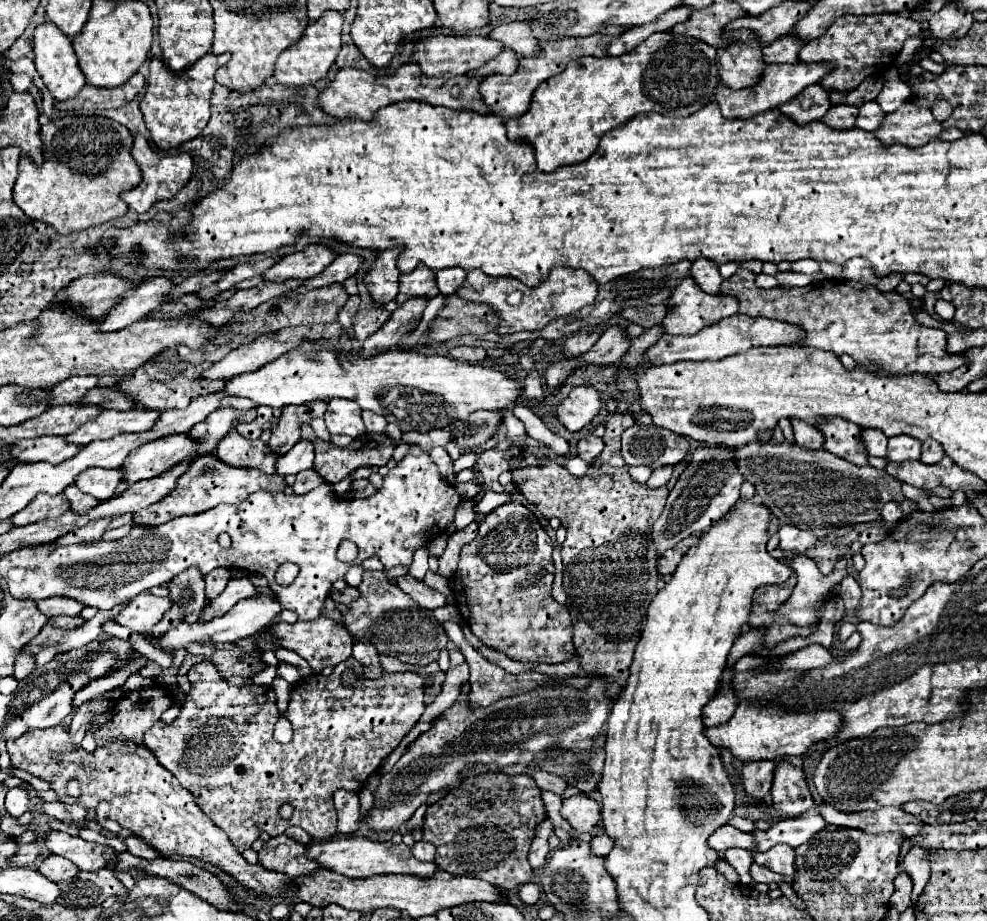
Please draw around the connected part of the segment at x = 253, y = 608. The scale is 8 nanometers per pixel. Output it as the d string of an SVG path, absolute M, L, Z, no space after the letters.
M256 594L254 598L246 598L242 602L238 602L228 614L224 614L222 618L214 618L212 622L196 622L192 626L188 626L186 622L182 622L178 628L170 630L160 642L158 648L164 652L174 654L180 648L186 648L190 642L214 642L214 644L226 644L226 642L236 642L238 638L246 638L246 636L254 636L260 630L268 628L272 624L272 620L282 612L280 602L274 596L268 594Z

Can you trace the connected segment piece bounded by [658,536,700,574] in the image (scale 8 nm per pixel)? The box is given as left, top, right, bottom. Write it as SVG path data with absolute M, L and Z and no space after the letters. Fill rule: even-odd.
M690 536L690 538L686 538L686 540L682 540L676 548L668 550L668 552L658 560L658 572L660 572L660 574L672 574L674 568L678 566L678 562L680 562L680 558L684 556L684 552L688 552L688 548L690 548L694 542L698 542L698 540L700 540L700 536Z

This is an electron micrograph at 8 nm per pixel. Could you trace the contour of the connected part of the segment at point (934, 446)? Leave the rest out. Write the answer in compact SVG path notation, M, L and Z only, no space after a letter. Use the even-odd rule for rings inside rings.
M934 440L922 442L922 456L920 456L922 462L926 462L926 464L936 464L936 462L942 460L942 456L944 456L944 450L942 450L940 442L934 442Z

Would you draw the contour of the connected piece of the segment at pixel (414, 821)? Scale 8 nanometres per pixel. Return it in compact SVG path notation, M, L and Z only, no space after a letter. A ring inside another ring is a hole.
M425 804L420 806L416 810L412 818L410 818L410 820L407 821L406 828L408 833L411 833L415 827L423 826L426 810L427 810L427 806Z

